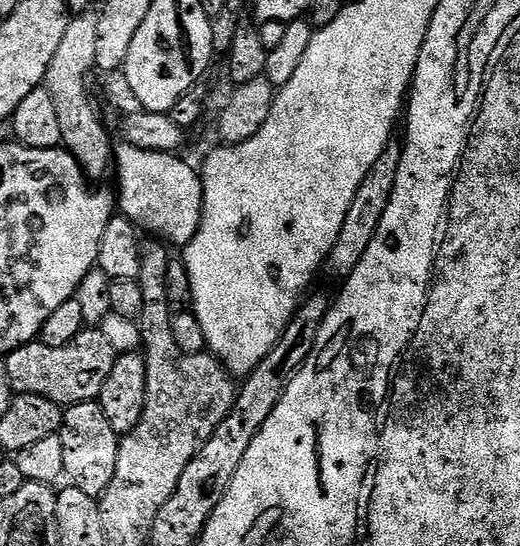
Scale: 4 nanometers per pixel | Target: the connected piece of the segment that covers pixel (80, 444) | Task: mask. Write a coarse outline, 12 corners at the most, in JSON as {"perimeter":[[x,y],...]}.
{"perimeter":[[99,400],[67,406],[67,476],[93,495],[116,475],[121,434]]}

